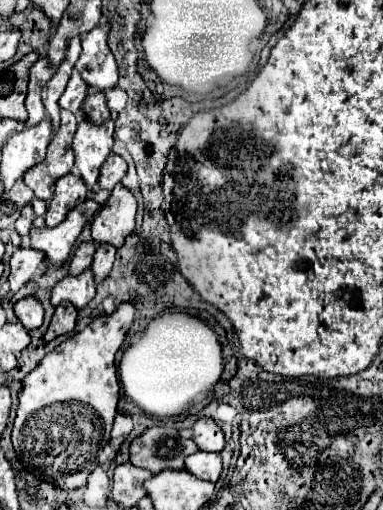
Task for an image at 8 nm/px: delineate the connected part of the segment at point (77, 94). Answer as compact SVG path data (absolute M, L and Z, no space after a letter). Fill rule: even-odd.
M73 69L73 75L69 79L69 85L63 93L63 97L59 99L59 105L71 113L79 113L81 111L81 103L83 99L87 97L89 89L87 89L87 83L83 81L83 77L79 77L79 71Z

